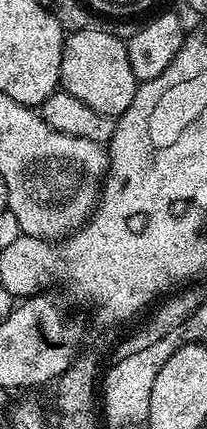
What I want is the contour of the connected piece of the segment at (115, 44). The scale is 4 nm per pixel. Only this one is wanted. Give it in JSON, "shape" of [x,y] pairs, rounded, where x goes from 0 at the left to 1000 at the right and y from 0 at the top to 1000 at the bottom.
{"shape":[[[507,63],[319,77],[290,128],[290,207],[329,221],[367,221],[386,240],[483,259],[483,268],[585,273],[657,221],[676,191],[638,175],[638,147],[618,147],[609,96]]]}

